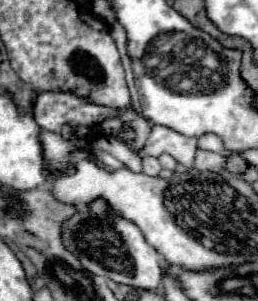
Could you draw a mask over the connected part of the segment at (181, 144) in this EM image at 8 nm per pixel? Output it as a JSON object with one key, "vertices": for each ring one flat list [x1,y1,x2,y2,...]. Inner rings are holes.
{"vertices":[[152,125,152,133,148,137,148,143,144,147,144,151,140,153,140,157,152,155,152,157,160,157,162,153,172,155,178,163,192,167,194,165,194,153,196,153,196,137,186,137,174,129,162,127,162,125]]}

